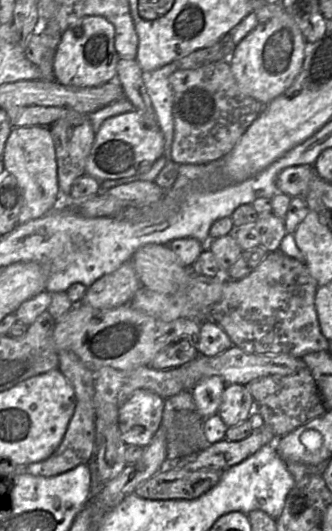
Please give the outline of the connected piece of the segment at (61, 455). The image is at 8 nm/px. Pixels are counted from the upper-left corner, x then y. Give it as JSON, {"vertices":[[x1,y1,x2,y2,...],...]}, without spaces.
{"vertices":[[76,404,63,440,45,460,28,464,21,469,34,476,52,477,63,474,92,460,96,448,94,411]]}

